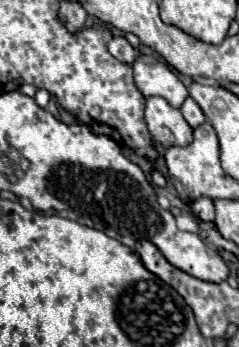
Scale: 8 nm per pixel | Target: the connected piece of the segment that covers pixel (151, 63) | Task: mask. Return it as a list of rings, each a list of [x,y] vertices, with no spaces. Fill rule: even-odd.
[[[139,56],[133,62],[133,78],[135,86],[143,92],[145,98],[161,96],[175,108],[179,108],[189,96],[183,82],[171,72],[171,68],[163,60],[155,56]]]

